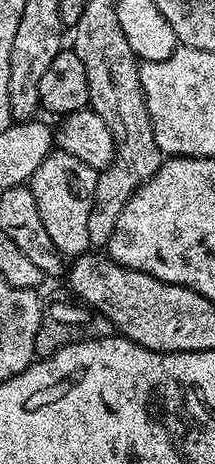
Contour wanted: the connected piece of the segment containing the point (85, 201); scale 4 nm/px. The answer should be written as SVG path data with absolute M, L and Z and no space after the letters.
M52 151L30 179L29 188L33 191L33 199L37 199L41 223L45 225L49 239L53 239L53 247L57 247L64 258L77 258L92 248L89 243L89 211L93 211L96 176L97 170L81 163L81 159L62 151Z

